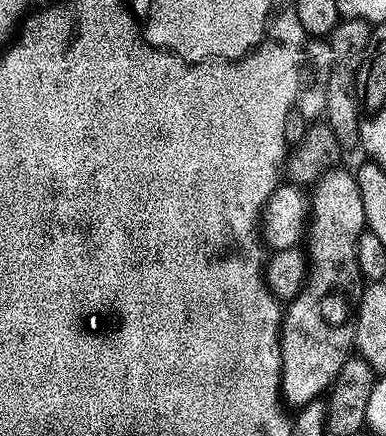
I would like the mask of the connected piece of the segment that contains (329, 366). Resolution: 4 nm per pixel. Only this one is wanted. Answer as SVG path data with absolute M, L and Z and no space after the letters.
M343 166L334 168L331 172L325 173L321 179L316 180L313 185L315 194L313 192L309 198L313 215L309 224L309 241L311 240L311 248L309 247L309 275L306 278L306 283L303 284L294 300L286 305L283 315L283 330L279 338L281 362L283 363L283 396L284 399L293 406L302 406L311 400L316 400L327 389L330 389L331 383L335 381L337 374L341 370L341 366L345 366L345 362L353 354L353 349L355 348L355 313L359 311L359 299L365 287L365 281L359 269L359 263L357 262L357 242L366 229L367 219L365 218L365 206L361 206L361 190L355 181L355 173L351 170L346 172L345 168L346 167Z

